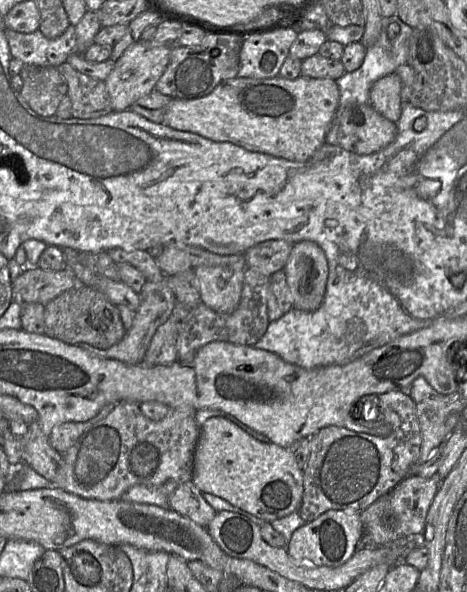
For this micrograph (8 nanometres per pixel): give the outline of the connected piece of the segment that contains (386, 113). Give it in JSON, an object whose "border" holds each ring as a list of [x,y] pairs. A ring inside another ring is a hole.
{"border":[[[395,72],[378,79],[370,88],[369,104],[382,116],[397,122],[402,110],[402,81]]]}

